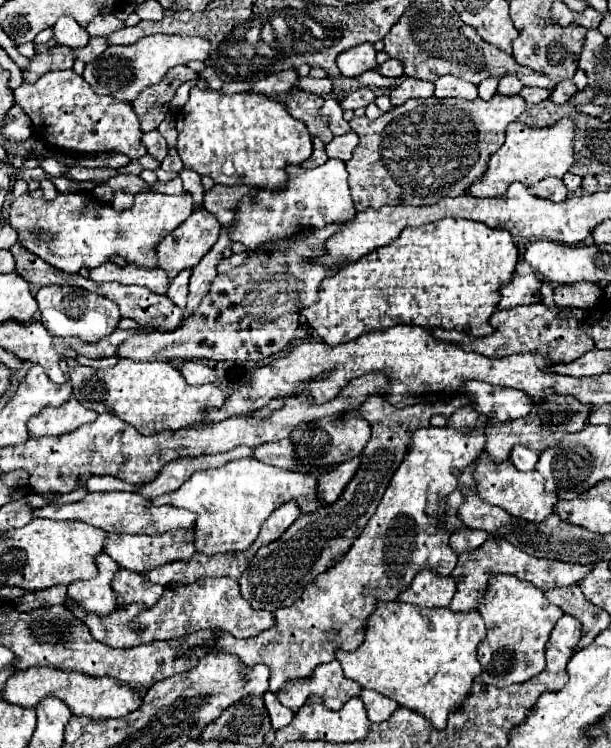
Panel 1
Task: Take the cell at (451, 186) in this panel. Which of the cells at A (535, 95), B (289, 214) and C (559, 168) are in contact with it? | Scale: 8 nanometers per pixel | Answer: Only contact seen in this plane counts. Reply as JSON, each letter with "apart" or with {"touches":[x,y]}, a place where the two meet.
{"A":{"touches":[523,99]},"B":{"touches":[349,188]},"C":{"touches":[491,155]}}

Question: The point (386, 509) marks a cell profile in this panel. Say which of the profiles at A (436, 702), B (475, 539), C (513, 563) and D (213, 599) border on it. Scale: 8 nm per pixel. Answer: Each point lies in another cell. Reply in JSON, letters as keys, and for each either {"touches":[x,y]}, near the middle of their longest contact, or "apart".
{"A":{"touches":[368,615]},"B":{"touches":[451,546]},"C":{"touches":[455,564]},"D":{"touches":[252,635]}}

